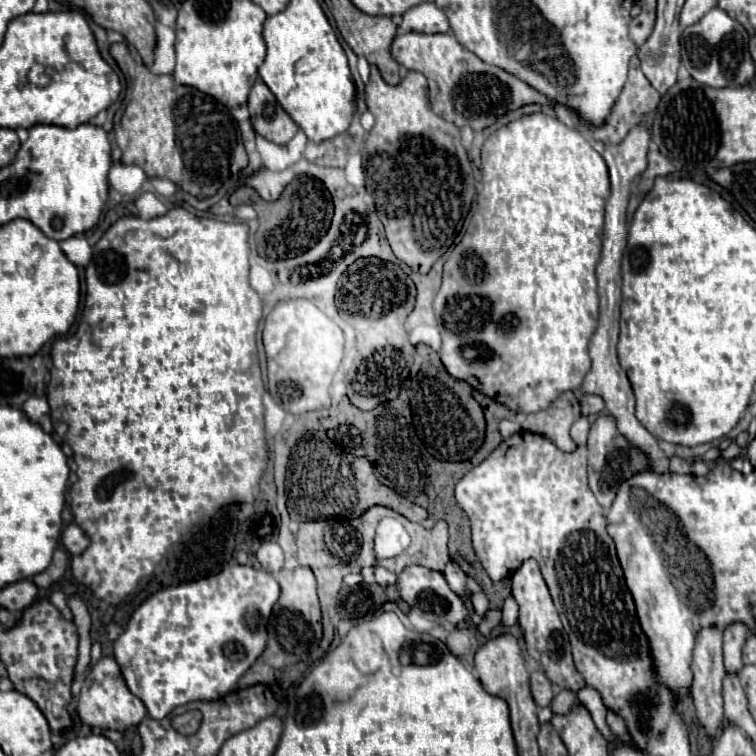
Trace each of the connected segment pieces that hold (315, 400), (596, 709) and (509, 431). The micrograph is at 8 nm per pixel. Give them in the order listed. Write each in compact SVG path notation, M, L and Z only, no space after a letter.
M309 299L279 301L265 319L263 345L269 375L267 389L285 411L303 415L329 405L329 385L341 363L345 345L343 331L333 319Z
M583 687L583 689L577 693L577 699L589 709L589 713L591 713L597 729L603 733L603 737L605 737L607 741L615 741L613 733L609 731L609 727L607 727L607 723L605 723L605 713L607 713L607 709L605 709L605 705L603 705L603 701L601 701L601 695L599 695L595 689Z
M503 419L503 421L499 423L499 431L501 431L503 439L509 439L511 435L515 435L515 433L519 433L519 431L521 431L521 425L519 425L517 421L509 421L509 419Z

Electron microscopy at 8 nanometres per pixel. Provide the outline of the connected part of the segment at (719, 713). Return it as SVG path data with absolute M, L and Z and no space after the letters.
M711 625L711 627L703 627L697 633L697 641L695 641L695 651L693 651L693 663L691 663L691 671L693 671L693 685L691 685L691 695L695 701L695 709L697 709L697 717L701 721L701 725L705 727L707 735L717 735L723 723L723 699L721 699L721 677L725 677L725 667L723 667L723 651L721 651L721 629Z

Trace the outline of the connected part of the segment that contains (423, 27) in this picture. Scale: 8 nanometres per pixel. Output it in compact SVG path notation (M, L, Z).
M425 1L425 3L411 7L403 15L401 29L403 31L419 31L419 33L447 33L449 21L447 21L447 15L435 3Z

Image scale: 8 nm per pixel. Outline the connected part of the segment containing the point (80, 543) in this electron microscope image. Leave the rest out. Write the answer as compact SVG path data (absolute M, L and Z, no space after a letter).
M71 523L71 525L65 527L65 531L61 535L61 543L71 555L77 555L77 553L83 553L87 549L89 537L85 535L85 531L79 525Z

